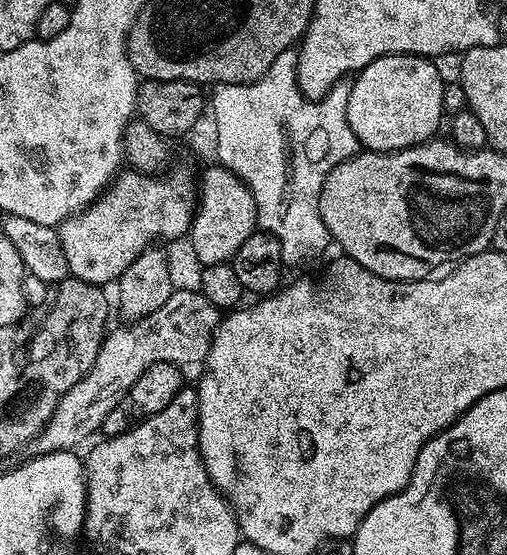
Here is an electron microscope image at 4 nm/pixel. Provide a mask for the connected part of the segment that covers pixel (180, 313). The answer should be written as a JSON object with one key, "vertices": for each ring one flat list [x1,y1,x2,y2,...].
{"vertices":[[176,288,171,297,165,299,165,303,161,303,161,307,157,307,157,311,153,311,153,315,145,315,140,321,124,324,122,326,124,329,119,329,116,333,111,331,106,334,91,369,63,396,61,403,57,403,49,423,31,441,29,449,32,454,78,450,85,435,93,435,102,430,105,415,109,415,109,411,113,411,113,407,117,407,117,403,121,403,121,399,133,387,133,383,137,383,139,376,153,363,169,363,188,367,187,365,195,365,198,361,199,364,206,362,207,352,211,346,211,336,219,327,221,310,213,303,209,303,209,299,205,299,202,292,192,289]]}

